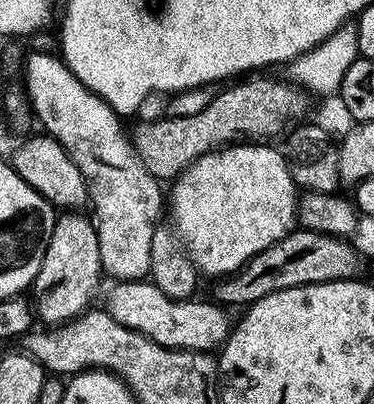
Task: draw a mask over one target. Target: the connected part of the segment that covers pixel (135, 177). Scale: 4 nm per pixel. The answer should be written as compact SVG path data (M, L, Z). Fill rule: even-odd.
M36 51L29 55L26 65L24 67L24 79L26 81L26 87L24 87L24 91L29 103L29 106L34 107L34 111L42 123L43 127L41 127L47 134L53 136L53 138L57 141L57 143L65 149L65 152L68 153L70 157L72 157L73 164L76 165L77 169L79 169L81 175L84 177L86 181L86 189L88 192L89 202L94 203L94 215L93 218L96 220L96 226L98 229L98 240L100 241L100 261L102 262L103 272L107 276L111 275L111 280L114 281L131 281L130 279L134 279L133 281L142 281L147 278L150 274L150 258L152 257L152 233L154 232L154 228L156 224L159 222L158 214L163 214L164 211L164 187L159 180L154 178L154 175L148 174L147 167L144 165L142 161L137 157L137 152L133 147L133 142L129 137L129 134L124 133L123 129L120 127L121 118L118 113L114 111L102 98L100 98L94 92L91 92L87 89L86 86L83 85L80 80L75 77L73 73L71 73L68 66L66 66L65 62L59 56L52 56L48 53L42 53L40 51Z

